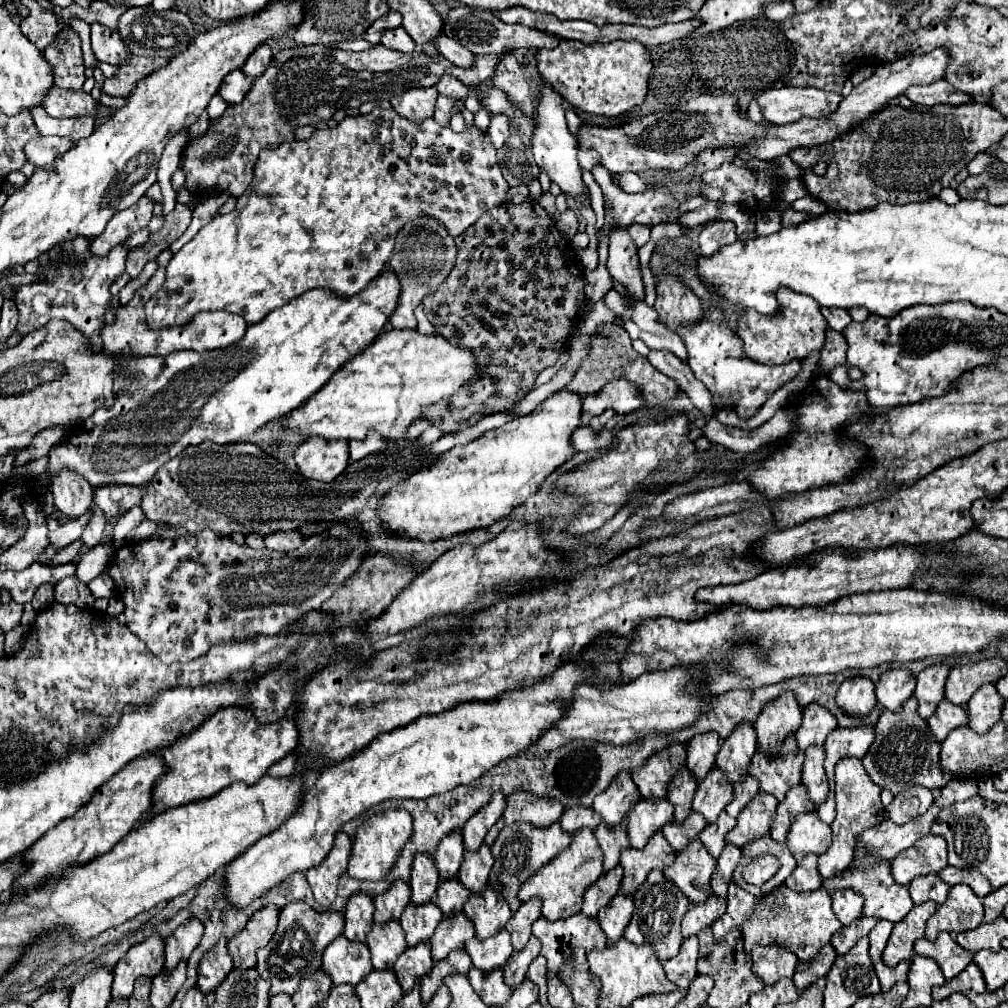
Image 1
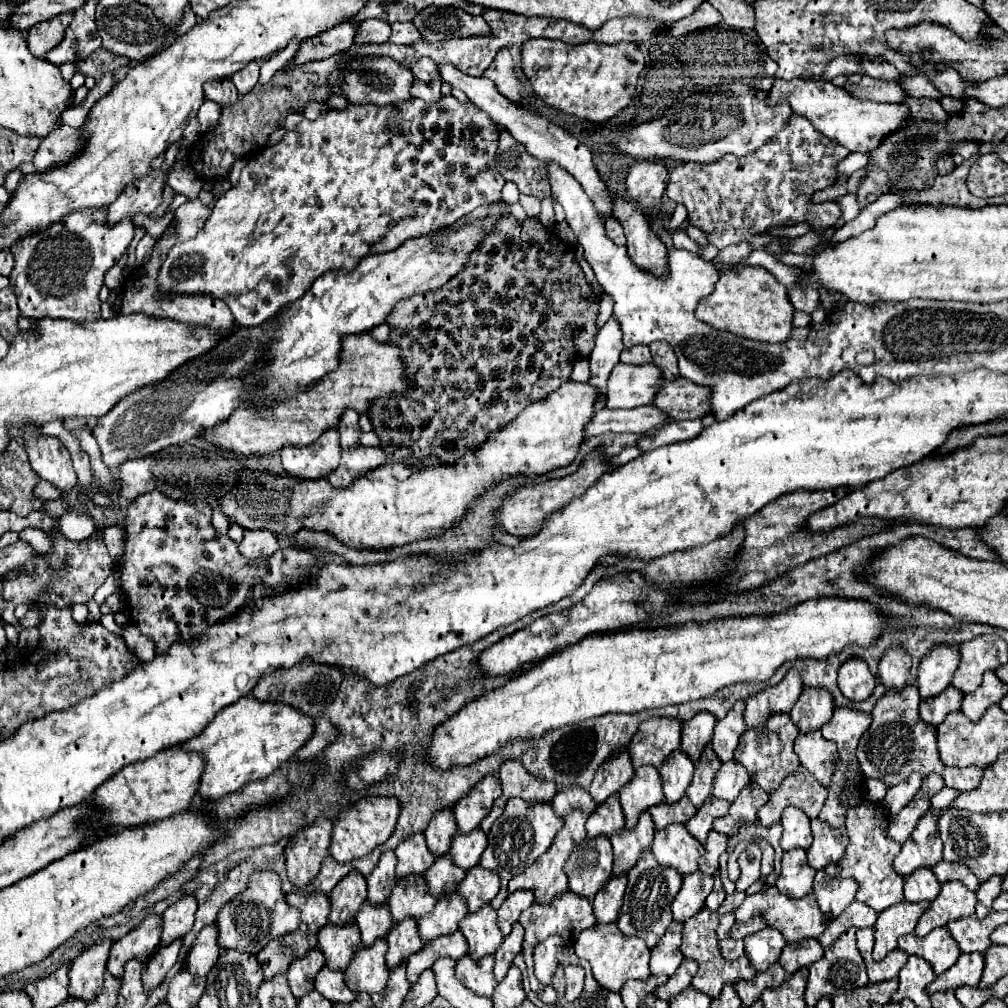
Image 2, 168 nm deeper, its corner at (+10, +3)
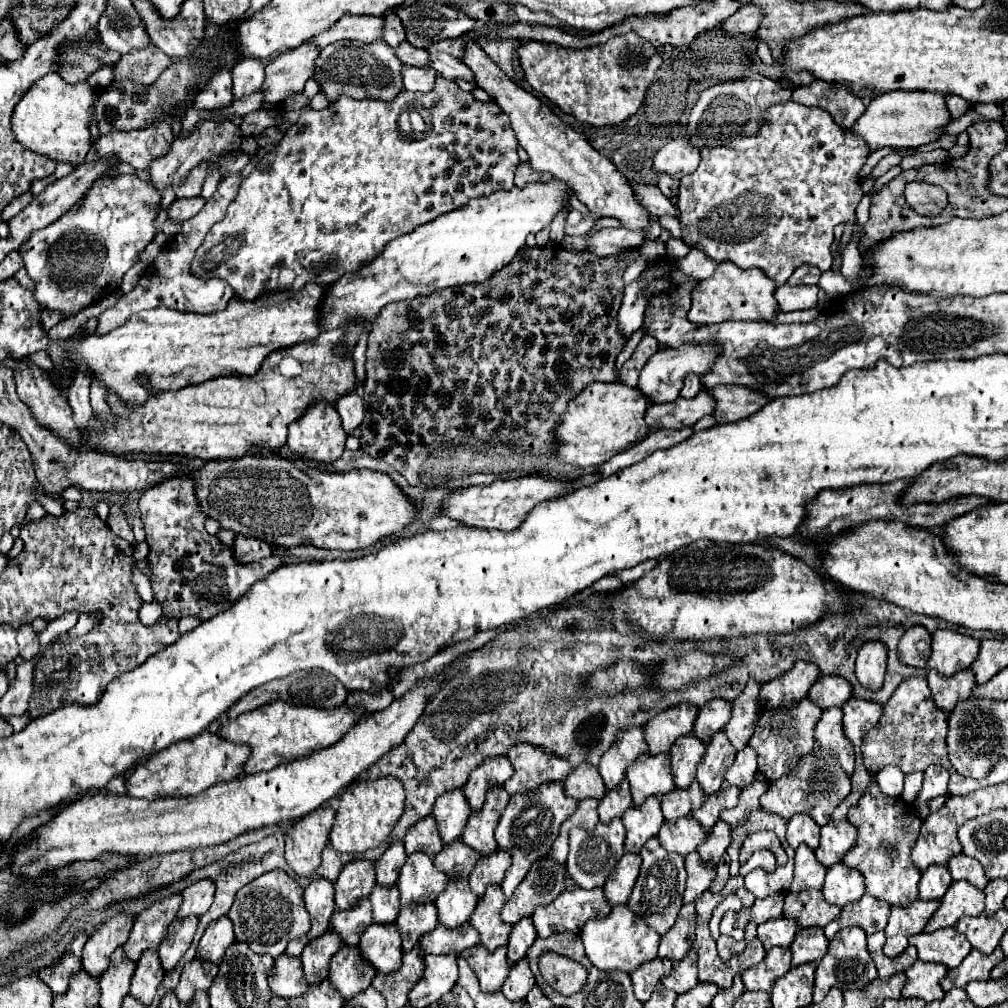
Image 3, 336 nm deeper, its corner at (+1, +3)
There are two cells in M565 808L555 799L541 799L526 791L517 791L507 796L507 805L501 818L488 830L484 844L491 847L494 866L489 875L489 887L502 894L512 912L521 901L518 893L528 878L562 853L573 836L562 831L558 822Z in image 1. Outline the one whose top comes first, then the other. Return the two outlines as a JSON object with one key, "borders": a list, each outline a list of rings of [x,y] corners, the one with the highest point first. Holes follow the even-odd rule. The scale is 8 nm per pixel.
{"borders":[[[[517,791],[507,796],[507,805],[501,818],[488,830],[484,844],[491,847],[500,831],[512,823],[529,823],[537,828],[546,828],[559,821],[565,808],[555,799],[541,799],[526,791]]],[[[522,822],[504,827],[498,834],[496,842],[491,846],[494,866],[489,875],[489,887],[502,894],[512,912],[516,912],[521,904],[518,893],[522,884],[534,876],[541,867],[556,858],[559,853],[562,853],[570,845],[572,838],[573,836],[562,831],[558,822],[546,828],[537,828]]]]}

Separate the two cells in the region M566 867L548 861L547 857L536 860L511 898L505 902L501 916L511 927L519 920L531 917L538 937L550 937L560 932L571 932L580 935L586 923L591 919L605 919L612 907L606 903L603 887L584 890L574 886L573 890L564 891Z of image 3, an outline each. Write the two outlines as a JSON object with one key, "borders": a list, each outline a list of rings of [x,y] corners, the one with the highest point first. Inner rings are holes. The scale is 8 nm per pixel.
{"borders":[[[[547,857],[536,860],[511,898],[505,902],[501,916],[511,927],[519,920],[529,918],[535,908],[546,905],[564,891],[566,867],[548,861]]],[[[574,886],[573,890],[563,891],[556,900],[546,905],[535,908],[530,916],[535,926],[538,937],[550,937],[560,932],[571,932],[580,935],[586,923],[591,919],[605,919],[611,912],[612,907],[606,903],[603,887],[584,890]]]]}

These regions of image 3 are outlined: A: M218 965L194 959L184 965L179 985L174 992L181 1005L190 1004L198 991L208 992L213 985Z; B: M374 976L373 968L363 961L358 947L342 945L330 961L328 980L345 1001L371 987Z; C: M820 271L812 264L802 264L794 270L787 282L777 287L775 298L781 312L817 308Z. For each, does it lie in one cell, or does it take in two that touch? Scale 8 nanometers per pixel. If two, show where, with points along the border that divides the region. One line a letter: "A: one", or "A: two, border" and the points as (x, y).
A: one
B: one
C: two, border (786, 284), (805, 283), (817, 285)

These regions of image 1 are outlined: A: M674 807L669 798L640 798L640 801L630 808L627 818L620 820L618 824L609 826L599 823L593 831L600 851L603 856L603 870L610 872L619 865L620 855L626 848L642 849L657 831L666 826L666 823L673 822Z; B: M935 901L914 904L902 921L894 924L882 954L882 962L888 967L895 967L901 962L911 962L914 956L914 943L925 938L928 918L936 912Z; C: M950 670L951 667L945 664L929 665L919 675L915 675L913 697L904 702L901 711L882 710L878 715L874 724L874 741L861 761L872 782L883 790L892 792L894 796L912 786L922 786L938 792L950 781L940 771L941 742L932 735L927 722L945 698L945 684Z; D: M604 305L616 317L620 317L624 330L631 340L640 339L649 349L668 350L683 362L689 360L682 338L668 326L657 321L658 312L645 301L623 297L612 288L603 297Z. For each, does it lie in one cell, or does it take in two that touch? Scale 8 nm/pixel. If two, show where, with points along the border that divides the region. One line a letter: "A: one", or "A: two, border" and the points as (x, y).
A: two, border (627, 818), (626, 835), (629, 847)
B: one
C: two, border (913, 696), (916, 700), (917, 714), (926, 720)
D: one

